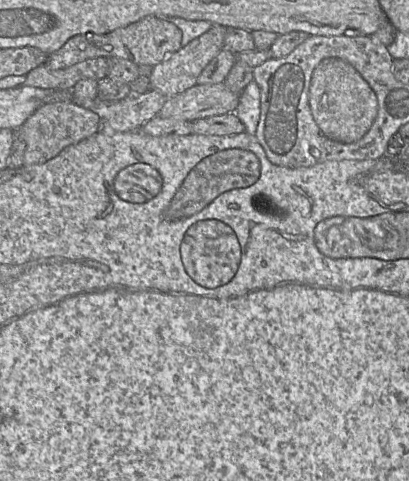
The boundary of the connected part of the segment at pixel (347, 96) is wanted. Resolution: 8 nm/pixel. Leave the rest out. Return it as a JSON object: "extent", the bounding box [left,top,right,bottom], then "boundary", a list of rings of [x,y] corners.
{"extent":[309,58,378,143],"boundary":[[[327,58],[313,71],[309,107],[324,136],[341,143],[354,143],[370,130],[377,117],[378,101],[372,88],[353,66],[339,58]]]}

